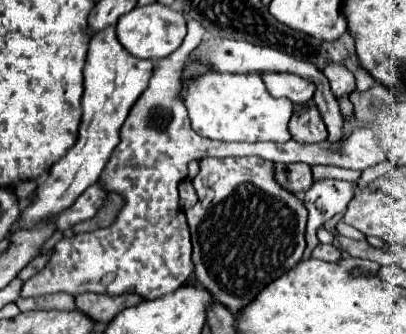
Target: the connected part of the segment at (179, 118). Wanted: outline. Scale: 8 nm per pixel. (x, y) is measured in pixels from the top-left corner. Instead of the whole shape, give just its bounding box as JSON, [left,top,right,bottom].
[21,20,385,298]

